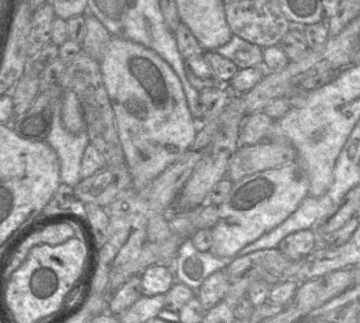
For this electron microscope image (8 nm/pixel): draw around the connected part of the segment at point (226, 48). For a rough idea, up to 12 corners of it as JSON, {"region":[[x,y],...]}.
{"region":[[235,34],[213,51],[239,69],[254,67],[271,73],[263,48]]}

